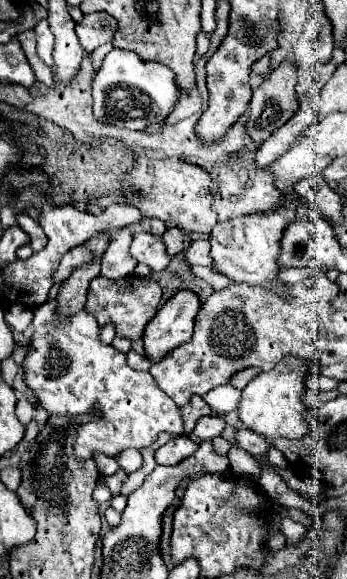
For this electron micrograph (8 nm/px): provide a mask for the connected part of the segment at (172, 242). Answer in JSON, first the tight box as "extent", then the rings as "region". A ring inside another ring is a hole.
{"extent":[163,228,185,256],"region":[[[167,228],[163,234],[163,242],[167,246],[167,254],[175,256],[179,252],[183,252],[185,242],[183,242],[183,232],[179,228]]]}

